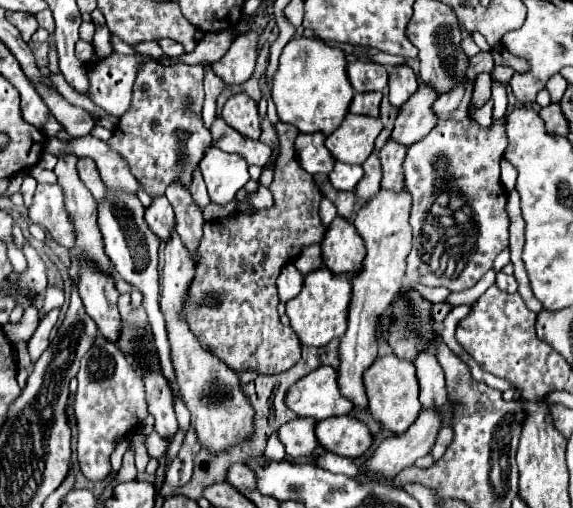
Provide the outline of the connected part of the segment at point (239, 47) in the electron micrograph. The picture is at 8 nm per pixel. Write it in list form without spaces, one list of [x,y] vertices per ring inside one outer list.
[[[267,16],[253,18],[251,32],[247,36],[235,38],[229,52],[219,62],[213,62],[213,72],[217,76],[221,76],[225,80],[225,84],[229,84],[229,86],[243,84],[245,80],[251,78],[255,60],[257,60],[257,50],[255,50],[257,36],[265,24],[267,24]]]

